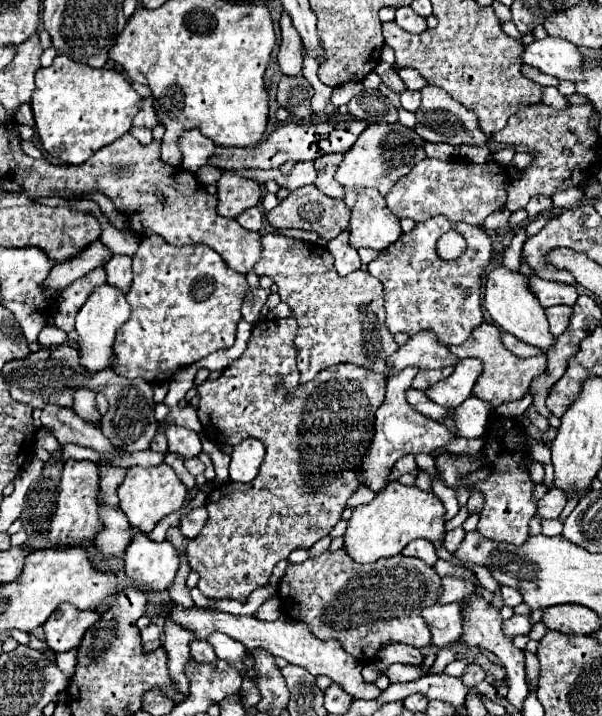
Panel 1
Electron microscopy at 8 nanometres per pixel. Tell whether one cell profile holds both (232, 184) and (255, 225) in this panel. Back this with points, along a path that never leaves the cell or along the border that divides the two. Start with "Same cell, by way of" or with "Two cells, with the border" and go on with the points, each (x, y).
Two cells, with the border (236, 219), (241, 213), (243, 213), (243, 211), (251, 209), (251, 207), (261, 206)

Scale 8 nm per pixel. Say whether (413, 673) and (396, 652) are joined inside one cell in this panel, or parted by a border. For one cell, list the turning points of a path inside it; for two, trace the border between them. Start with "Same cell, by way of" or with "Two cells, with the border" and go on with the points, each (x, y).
Two cells, with the border (384, 673), (388, 668), (390, 668), (391, 665), (397, 663), (403, 665), (420, 666)

